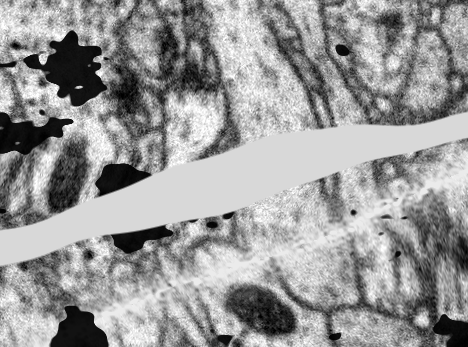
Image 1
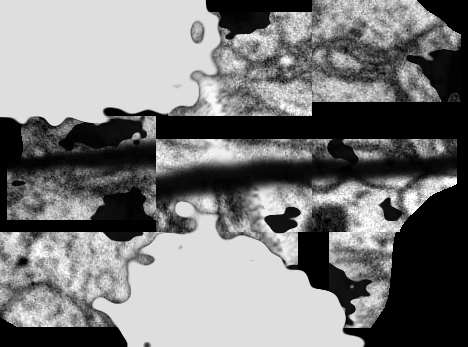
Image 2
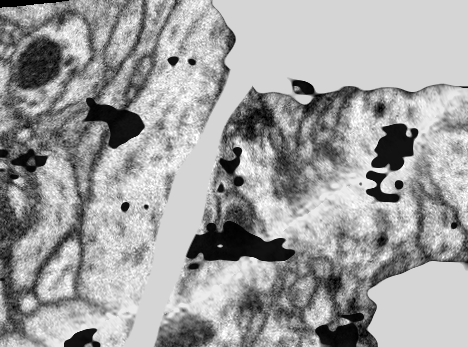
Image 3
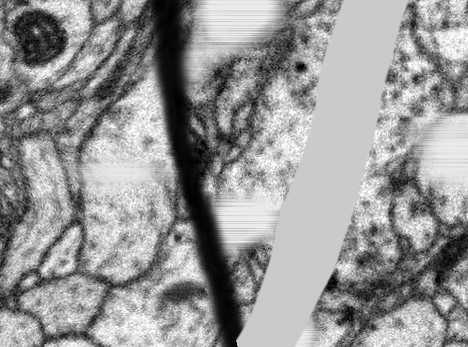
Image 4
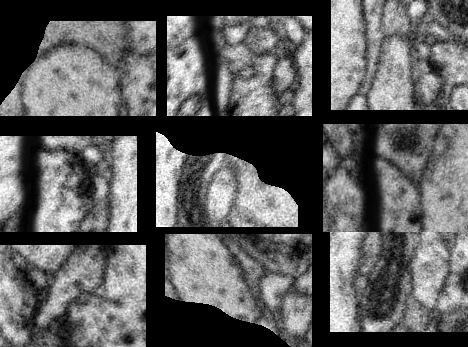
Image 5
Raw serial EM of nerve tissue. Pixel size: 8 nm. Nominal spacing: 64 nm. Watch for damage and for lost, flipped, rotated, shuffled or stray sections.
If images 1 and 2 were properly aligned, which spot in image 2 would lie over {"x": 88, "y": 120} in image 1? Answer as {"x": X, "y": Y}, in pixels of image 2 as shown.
{"x": 126, "y": 248}

